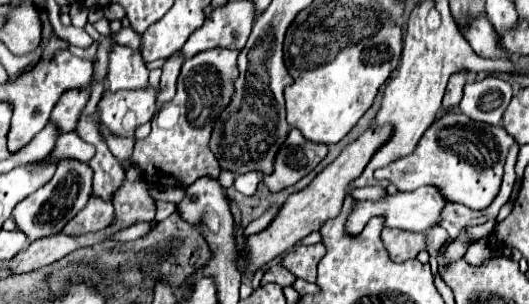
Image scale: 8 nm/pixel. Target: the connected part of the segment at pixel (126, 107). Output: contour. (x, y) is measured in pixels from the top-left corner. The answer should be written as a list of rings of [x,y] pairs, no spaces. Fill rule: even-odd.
[[[155,89],[139,91],[107,91],[97,105],[99,121],[117,137],[135,139],[135,129],[153,119],[157,113]]]

